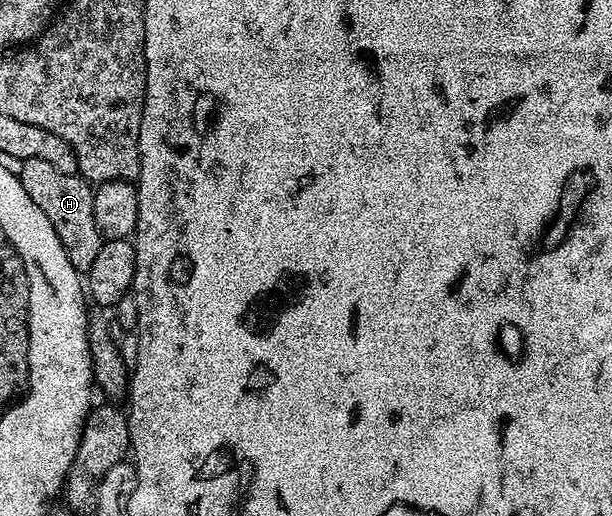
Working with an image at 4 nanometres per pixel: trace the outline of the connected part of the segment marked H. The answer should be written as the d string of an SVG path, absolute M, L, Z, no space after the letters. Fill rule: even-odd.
M39 159L21 160L20 178L28 197L36 201L36 206L44 212L44 217L52 221L52 229L56 229L56 237L60 237L60 245L64 245L64 253L68 253L68 261L80 273L92 269L92 261L96 261L96 253L100 253L104 242L102 234L96 229L94 216L94 187L87 183L81 175L60 173L49 161Z

